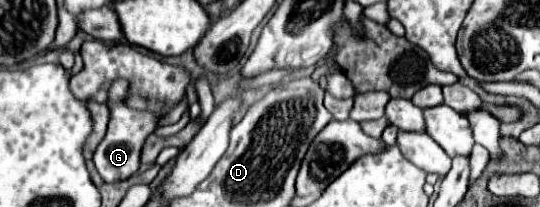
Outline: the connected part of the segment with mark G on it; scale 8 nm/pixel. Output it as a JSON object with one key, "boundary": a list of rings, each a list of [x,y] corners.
{"boundary":[[[116,80],[112,82],[112,86],[108,88],[108,110],[110,110],[110,122],[108,122],[108,130],[106,136],[102,138],[102,142],[98,144],[98,148],[94,150],[92,162],[98,170],[98,174],[102,176],[104,182],[118,182],[118,180],[126,180],[130,178],[134,172],[138,172],[140,168],[140,152],[142,146],[146,142],[146,138],[150,134],[154,134],[154,130],[158,128],[160,116],[150,112],[150,110],[138,110],[138,108],[130,108],[126,104],[126,98],[130,94],[130,84],[126,80]]]}

